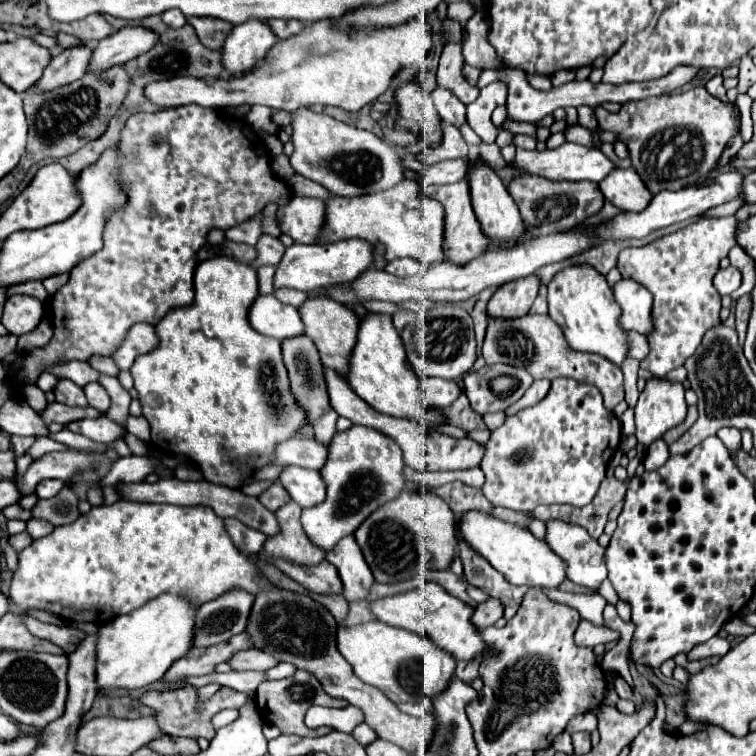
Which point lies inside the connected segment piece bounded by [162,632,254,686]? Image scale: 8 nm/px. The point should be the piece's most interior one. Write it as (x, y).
(201, 661)

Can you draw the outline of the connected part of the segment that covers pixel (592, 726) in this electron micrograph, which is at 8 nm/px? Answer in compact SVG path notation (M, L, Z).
M586 712L584 716L576 716L572 724L568 724L566 732L578 732L578 730L596 730L596 716L594 712Z

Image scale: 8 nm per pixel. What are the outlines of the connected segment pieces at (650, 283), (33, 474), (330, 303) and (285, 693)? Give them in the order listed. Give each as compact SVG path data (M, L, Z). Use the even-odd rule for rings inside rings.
M734 216L700 218L670 236L662 236L640 248L624 248L618 254L616 268L622 278L640 282L654 296L656 332L648 336L650 354L648 360L640 362L640 368L664 378L670 370L682 366L692 352L696 352L708 328L720 324L720 294L712 286L712 278L718 272L720 260L726 258L730 248L736 244L734 226Z
M68 450L68 452L50 452L30 464L30 468L22 474L22 478L16 482L16 488L22 496L34 494L40 480L48 478L60 478L64 482L70 482L70 478L76 472L92 468L94 458L92 452L82 450Z
M308 296L308 300L298 308L302 322L306 326L306 336L312 338L320 352L320 360L326 368L336 370L338 374L346 376L348 370L348 356L356 344L356 334L358 334L358 316L354 310L350 310L346 304L340 304L332 298L320 298L320 296Z
M298 670L294 674L294 678L286 678L286 680L268 680L268 682L262 682L258 686L258 692L256 692L256 704L258 708L264 712L266 720L272 722L274 726L278 726L282 730L282 734L298 734L298 736L326 736L328 732L332 732L332 728L324 726L324 728L316 728L316 730L310 730L306 724L304 724L304 714L308 712L308 708L312 704L318 704L318 706L328 706L328 708L346 708L348 702L346 700L340 700L340 698L332 698L324 692L322 684L318 682L318 678L306 670Z

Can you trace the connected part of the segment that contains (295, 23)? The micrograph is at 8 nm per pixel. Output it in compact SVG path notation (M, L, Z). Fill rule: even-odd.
M266 20L266 24L270 24L276 36L294 36L296 32L300 32L304 28L304 22L300 20Z

